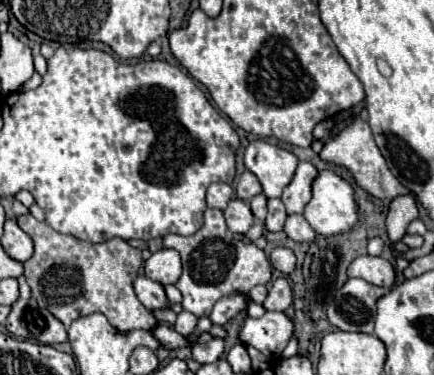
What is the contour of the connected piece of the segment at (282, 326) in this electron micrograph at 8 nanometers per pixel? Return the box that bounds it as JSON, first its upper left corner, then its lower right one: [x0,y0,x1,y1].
[239,313,293,357]

